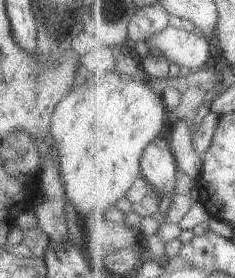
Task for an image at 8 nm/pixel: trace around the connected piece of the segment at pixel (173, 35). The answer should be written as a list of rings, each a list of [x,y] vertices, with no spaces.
[[[171,26],[155,35],[148,46],[156,47],[168,61],[190,69],[190,72],[202,69],[212,54],[211,44],[202,34]]]

